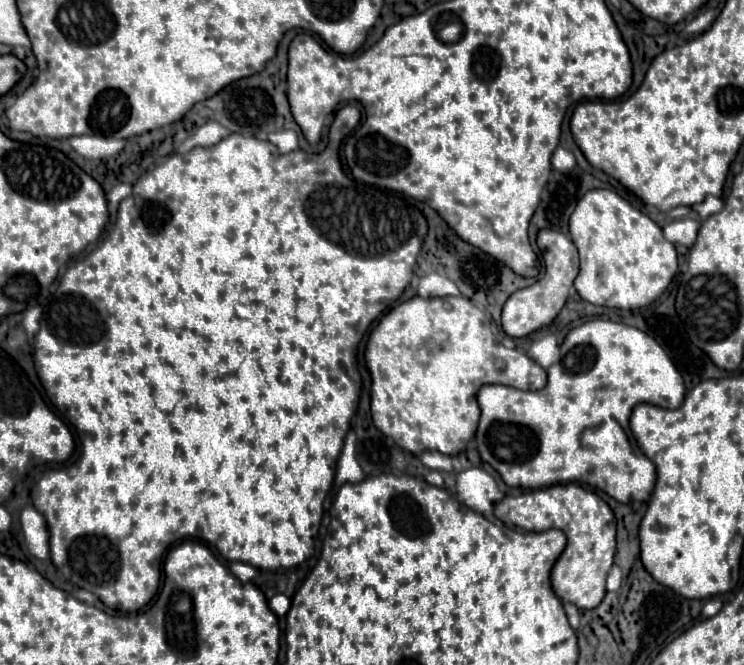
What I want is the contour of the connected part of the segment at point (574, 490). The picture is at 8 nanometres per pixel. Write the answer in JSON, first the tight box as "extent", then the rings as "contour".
{"extent":[494,484,616,610],"contour":[[[556,484],[556,486],[548,486],[548,488],[540,488],[540,490],[530,490],[524,492],[520,496],[506,496],[504,500],[500,500],[494,506],[494,516],[498,520],[502,520],[504,524],[514,524],[518,528],[524,528],[528,532],[544,532],[550,528],[558,528],[566,534],[568,544],[564,548],[564,554],[560,554],[560,558],[556,560],[550,580],[552,580],[552,588],[556,592],[556,596],[562,602],[570,602],[576,604],[578,608],[586,610],[586,608],[596,608],[604,594],[606,594],[606,576],[612,568],[612,560],[614,560],[614,552],[616,552],[616,518],[614,512],[610,510],[610,506],[596,496],[592,490],[586,490],[580,484]]]}

